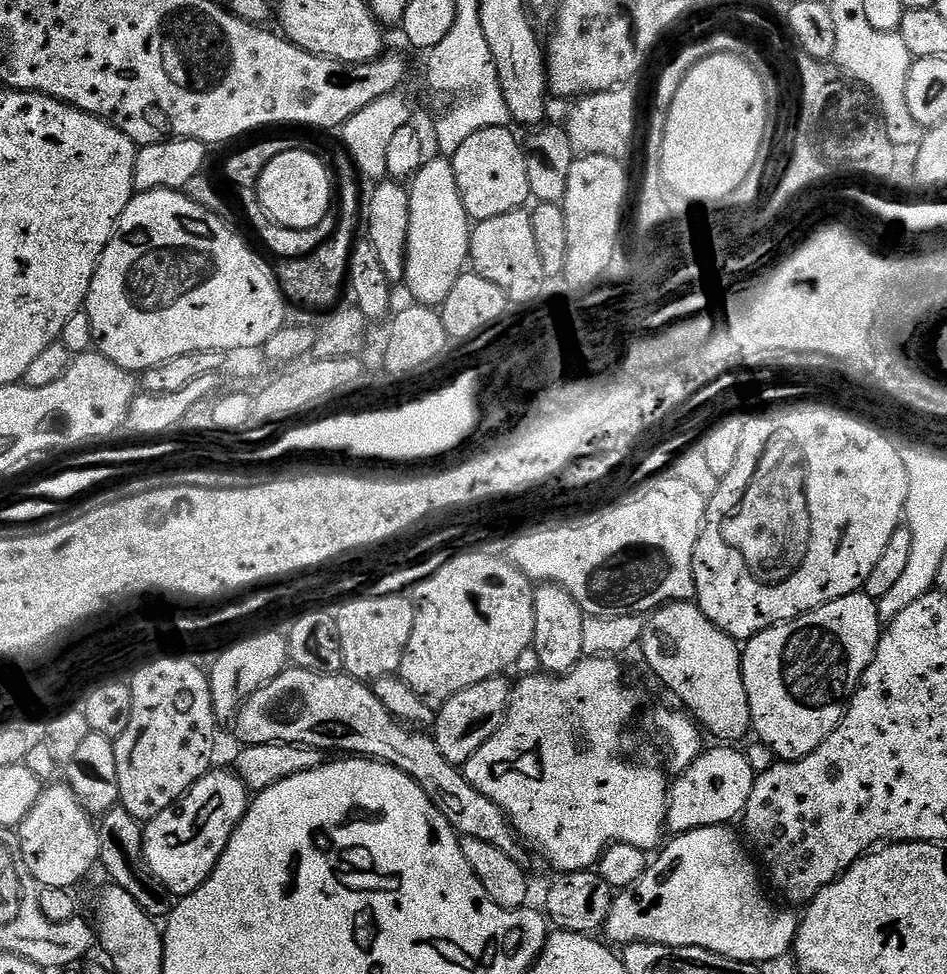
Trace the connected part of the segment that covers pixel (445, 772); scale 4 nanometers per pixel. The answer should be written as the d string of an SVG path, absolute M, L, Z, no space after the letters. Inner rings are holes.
M289 666L279 672L269 684L263 684L257 692L253 692L243 704L240 705L234 716L236 736L241 745L249 744L299 744L306 748L341 748L341 753L355 754L373 760L382 760L385 764L393 764L395 768L402 769L405 774L412 776L422 786L422 790L434 802L434 806L450 822L461 837L482 838L482 842L490 842L500 850L511 856L519 853L522 840L508 823L507 816L486 794L474 787L464 777L463 771L457 765L451 764L441 754L431 735L420 730L409 730L401 721L378 702L371 687L363 680L355 680L347 674L333 674L321 672L310 668L297 668Z

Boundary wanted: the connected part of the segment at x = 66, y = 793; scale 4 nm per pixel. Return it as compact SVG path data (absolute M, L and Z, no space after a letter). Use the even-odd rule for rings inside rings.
M52 782L41 791L38 802L26 814L26 818L18 826L20 837L19 853L26 866L30 866L30 874L45 888L75 889L75 884L80 884L88 876L88 871L97 867L100 859L100 829L97 821L88 813L74 790L67 783Z

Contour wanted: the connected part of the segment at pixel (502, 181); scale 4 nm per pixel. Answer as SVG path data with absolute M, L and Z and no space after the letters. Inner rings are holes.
M486 126L478 130L478 134L470 134L470 138L462 142L462 147L450 159L469 221L498 218L498 214L510 214L523 209L524 203L529 203L532 191L526 148L516 141L510 129Z

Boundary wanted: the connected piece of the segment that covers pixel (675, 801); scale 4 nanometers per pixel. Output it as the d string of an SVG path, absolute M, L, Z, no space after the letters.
M736 746L709 747L699 758L679 773L680 780L673 779L668 789L668 818L666 828L669 833L683 834L706 826L731 825L732 819L744 811L746 802L754 790L757 773L750 766L747 755Z

